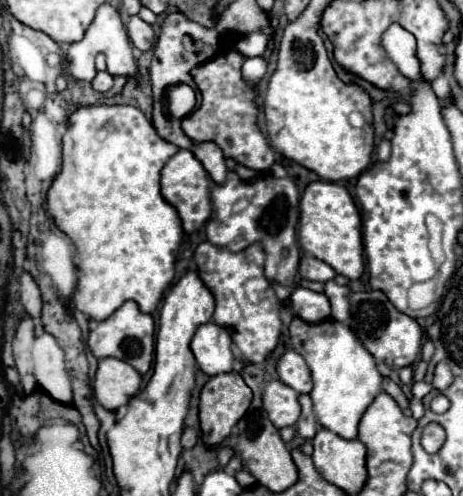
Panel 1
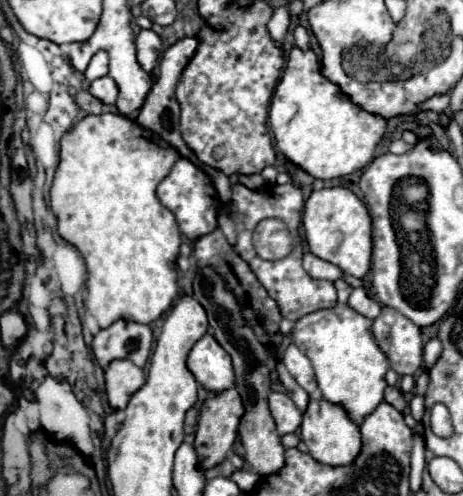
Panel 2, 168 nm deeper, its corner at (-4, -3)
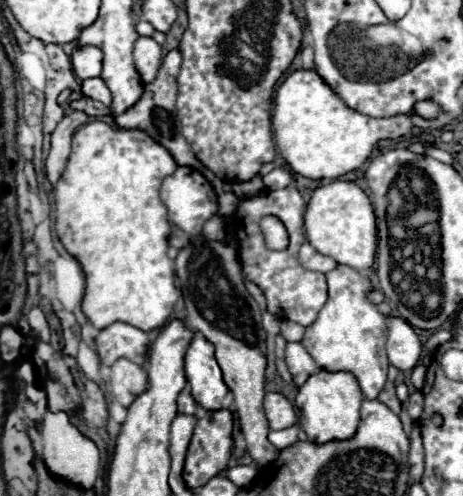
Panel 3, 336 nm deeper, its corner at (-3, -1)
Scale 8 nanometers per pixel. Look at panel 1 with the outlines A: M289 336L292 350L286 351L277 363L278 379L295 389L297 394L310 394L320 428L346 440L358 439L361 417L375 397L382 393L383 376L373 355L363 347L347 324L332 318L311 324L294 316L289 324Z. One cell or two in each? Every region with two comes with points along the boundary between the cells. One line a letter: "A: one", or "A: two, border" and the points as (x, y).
A: two, border (292, 350), (305, 361), (310, 370), (313, 384), (310, 393)

